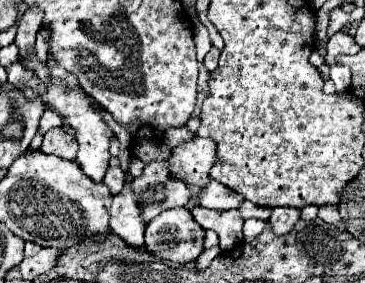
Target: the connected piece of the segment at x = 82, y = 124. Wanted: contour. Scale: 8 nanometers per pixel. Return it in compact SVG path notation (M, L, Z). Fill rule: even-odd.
M28 49L28 53L26 53L24 57L22 57L22 55L18 57L18 61L20 61L26 69L30 69L30 71L40 79L40 83L46 85L46 91L42 91L42 93L38 93L38 91L34 91L34 89L30 89L30 87L22 87L22 89L20 89L22 95L24 95L28 101L42 99L48 109L56 111L60 117L66 119L66 123L74 129L74 137L76 137L76 141L78 141L78 157L76 157L76 163L80 165L80 169L82 169L92 181L100 183L100 181L104 179L106 169L108 169L108 161L110 161L108 147L110 147L110 139L112 139L112 135L114 135L112 129L110 129L110 127L106 125L106 121L102 119L100 107L96 107L94 99L92 99L88 93L84 93L84 91L80 91L80 89L68 89L62 79L54 77L52 71L50 71L50 67L48 67L48 63L42 63L42 61L36 57L36 51L34 51L34 49Z

